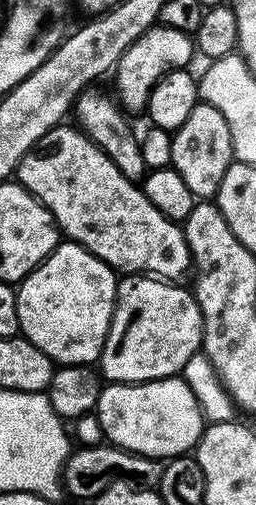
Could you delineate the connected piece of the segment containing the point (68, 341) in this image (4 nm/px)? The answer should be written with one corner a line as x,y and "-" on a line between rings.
72,241
58,242
49,256
34,269
29,276
22,279
16,288
17,312
19,313
20,334
35,349
43,349
54,364
67,367
84,367
100,360
101,350
107,341
111,317
117,300
118,272
109,267
99,257

